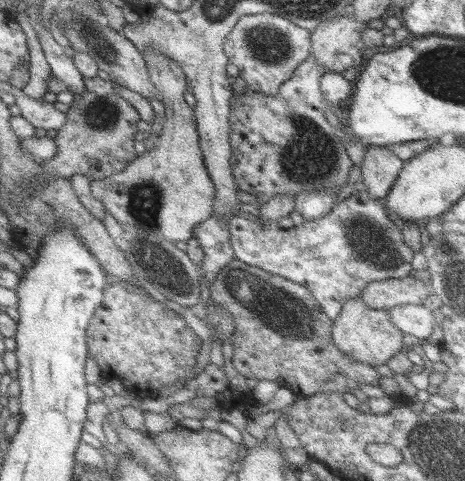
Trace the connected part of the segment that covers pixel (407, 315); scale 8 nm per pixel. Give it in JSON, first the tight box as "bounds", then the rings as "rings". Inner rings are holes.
{"bounds":[386,305,436,340],"rings":[[[397,305],[386,310],[391,324],[404,335],[426,340],[436,325],[428,305]]]}

